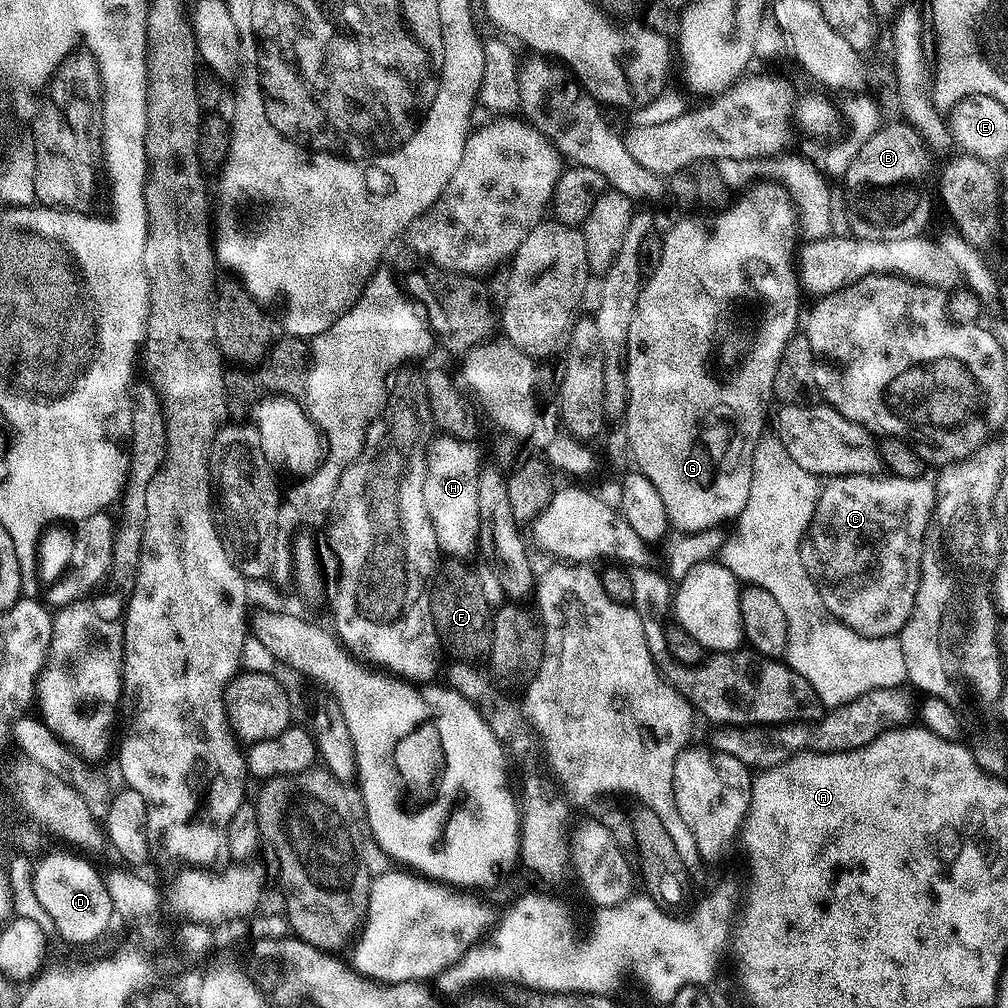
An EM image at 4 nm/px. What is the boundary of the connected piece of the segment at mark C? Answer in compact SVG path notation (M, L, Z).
M869 474L867 476L834 476L823 481L820 497L814 506L814 514L810 518L810 526L804 534L800 546L802 554L802 566L810 574L810 578L816 584L820 592L822 602L830 610L830 614L837 616L846 626L850 626L858 634L863 636L896 636L906 626L910 614L914 610L914 602L920 586L920 567L922 566L922 554L924 553L924 536L928 533L928 526L932 523L932 517L936 514L936 498L938 488L928 478L898 478L891 474Z

